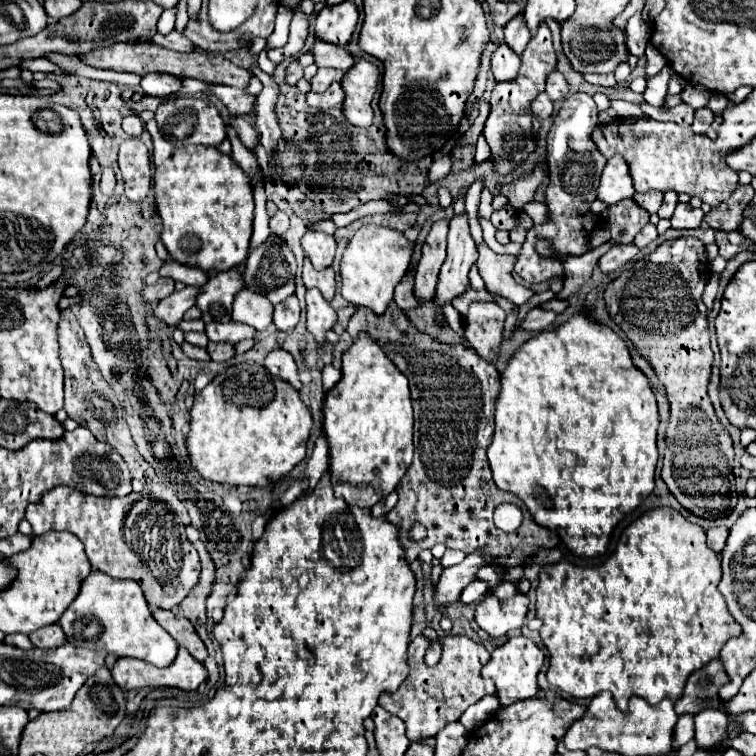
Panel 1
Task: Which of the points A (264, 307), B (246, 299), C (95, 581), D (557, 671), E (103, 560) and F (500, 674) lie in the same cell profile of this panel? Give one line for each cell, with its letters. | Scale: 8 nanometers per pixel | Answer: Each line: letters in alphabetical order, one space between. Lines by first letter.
A B
C
D
E
F

